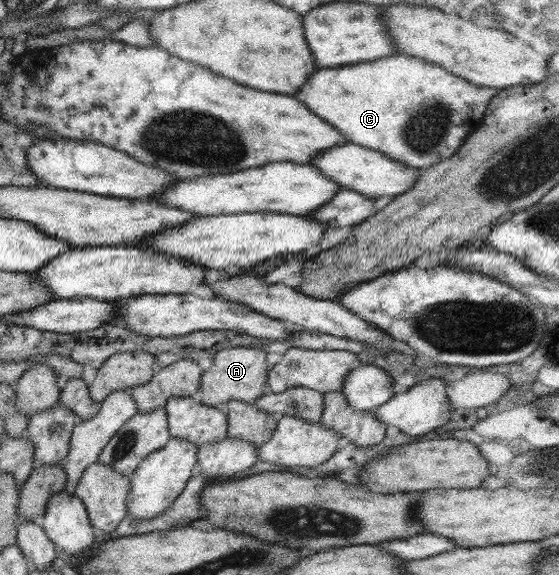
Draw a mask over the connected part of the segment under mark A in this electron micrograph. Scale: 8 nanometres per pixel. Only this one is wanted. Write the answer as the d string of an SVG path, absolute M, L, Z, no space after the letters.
M236 346L230 350L218 351L214 363L202 374L199 389L202 395L201 402L214 407L221 407L230 400L254 404L267 390L266 359L267 355L264 352L248 347Z

